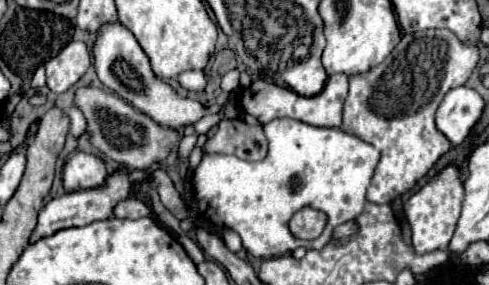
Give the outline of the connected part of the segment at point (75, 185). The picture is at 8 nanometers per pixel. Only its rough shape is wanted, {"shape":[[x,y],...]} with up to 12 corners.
{"shape":[[77,151],[63,169],[63,187],[83,191],[103,185],[101,157]]}

